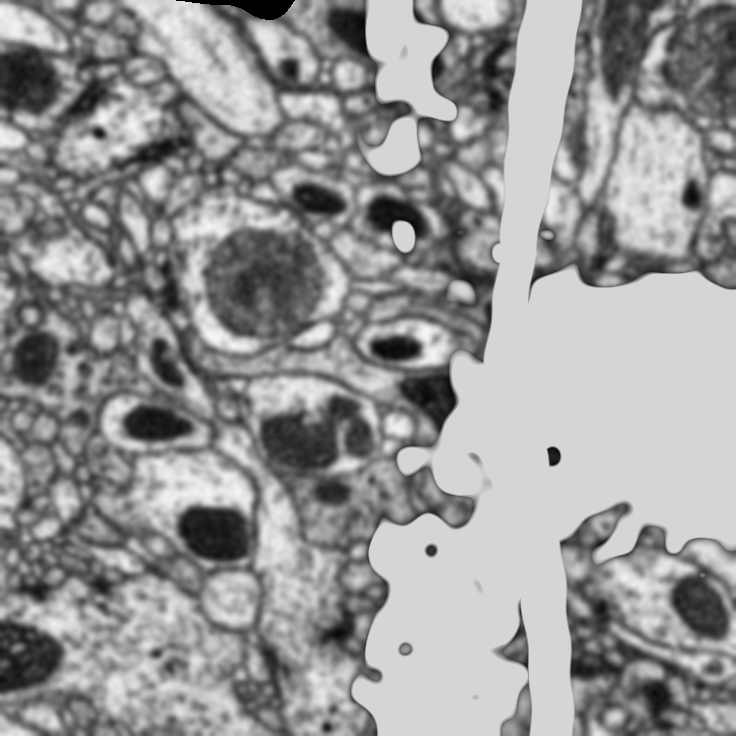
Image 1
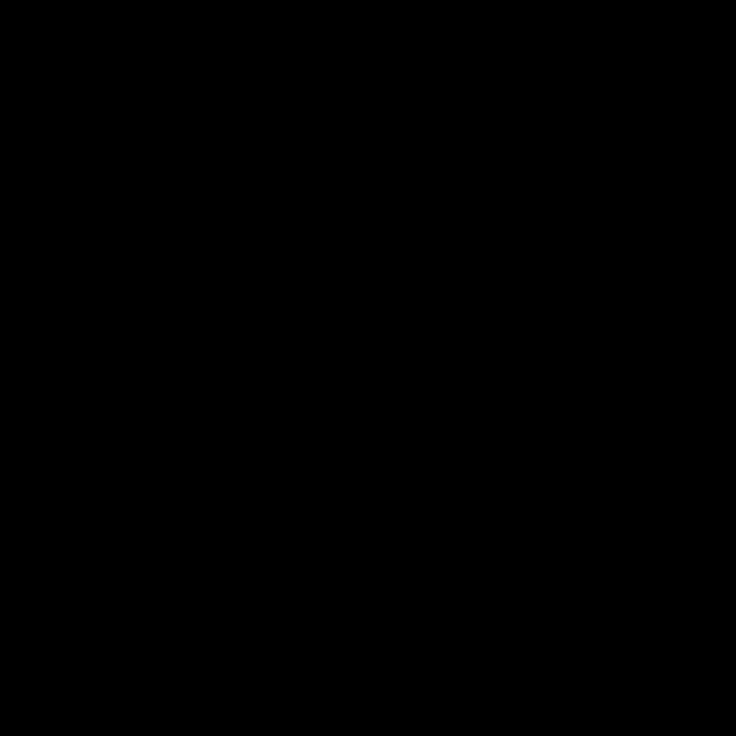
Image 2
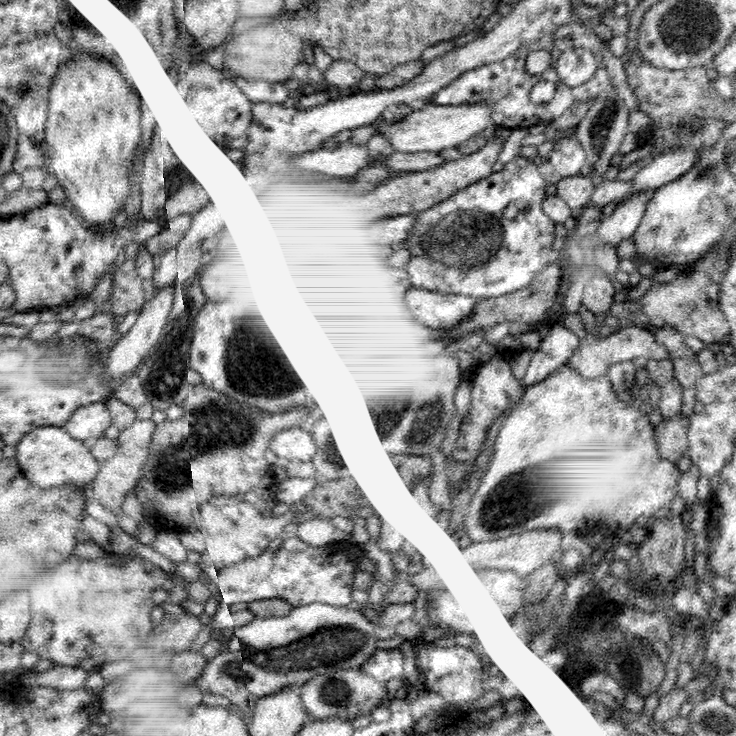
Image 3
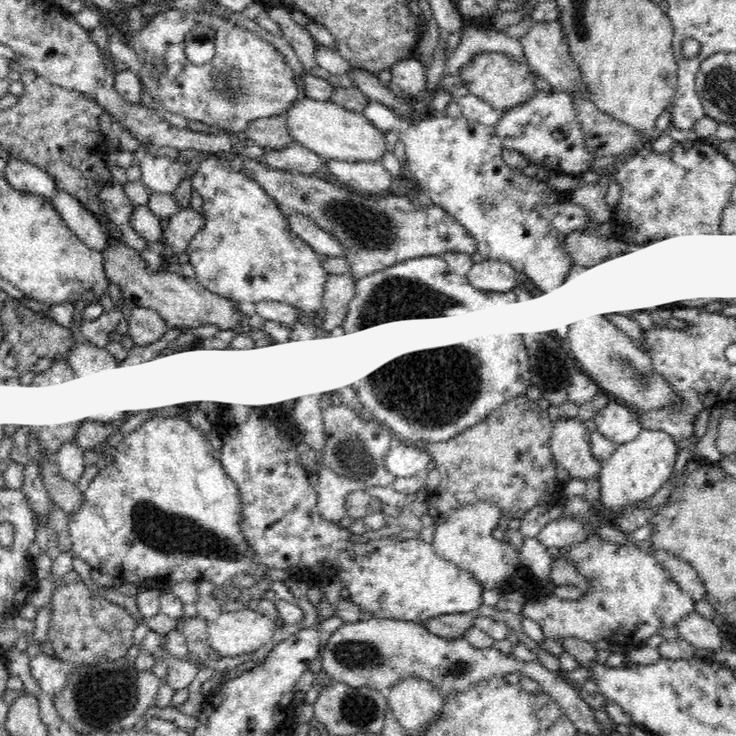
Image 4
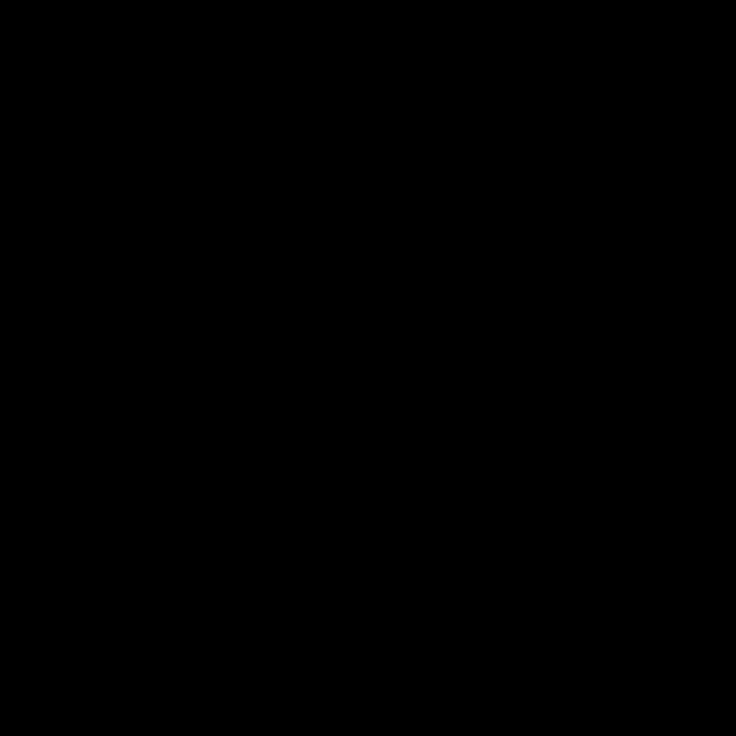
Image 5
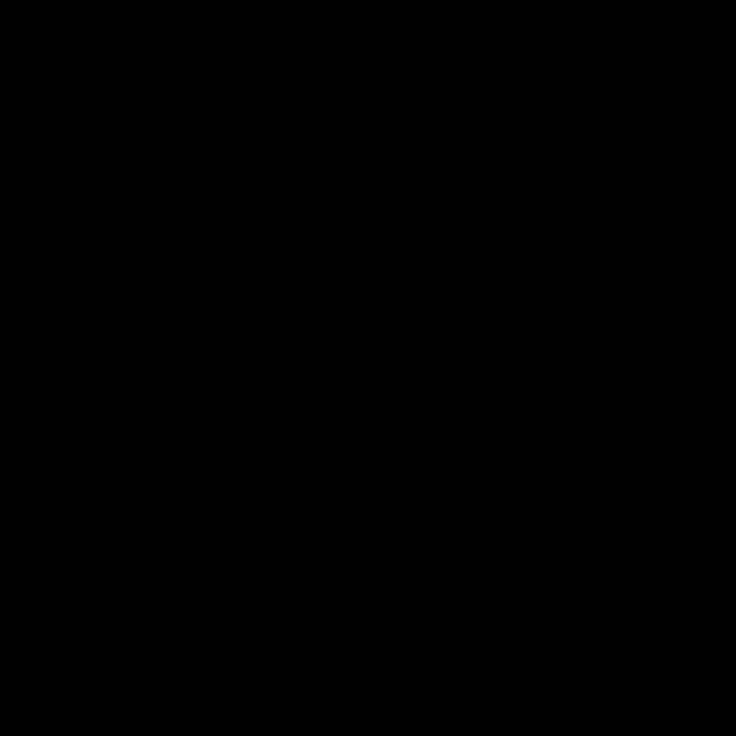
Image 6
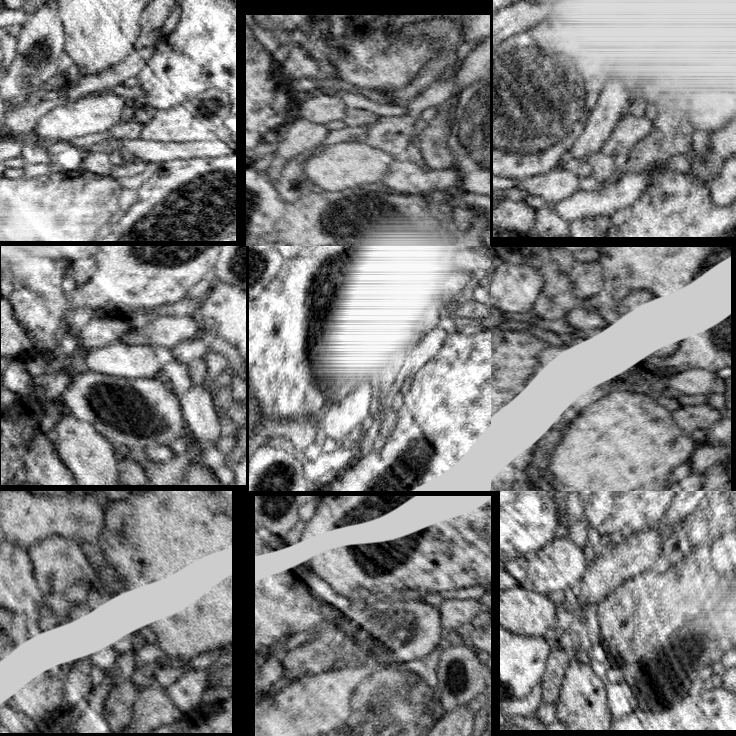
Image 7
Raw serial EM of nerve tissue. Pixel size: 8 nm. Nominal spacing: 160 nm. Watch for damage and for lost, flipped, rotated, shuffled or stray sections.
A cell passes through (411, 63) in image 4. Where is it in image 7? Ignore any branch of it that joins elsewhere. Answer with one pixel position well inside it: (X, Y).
(328, 107)

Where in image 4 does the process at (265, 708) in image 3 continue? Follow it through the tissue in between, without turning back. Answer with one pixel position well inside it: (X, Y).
(415, 703)

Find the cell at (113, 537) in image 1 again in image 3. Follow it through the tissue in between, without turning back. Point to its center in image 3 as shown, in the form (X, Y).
(672, 437)

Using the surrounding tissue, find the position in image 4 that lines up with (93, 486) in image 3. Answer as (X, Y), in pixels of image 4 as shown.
(613, 479)

